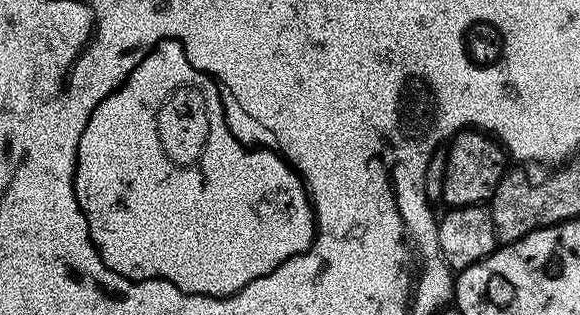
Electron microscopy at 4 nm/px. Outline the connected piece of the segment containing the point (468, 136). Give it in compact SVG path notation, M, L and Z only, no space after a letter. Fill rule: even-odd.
M466 129L450 139L446 150L447 163L443 166L444 207L482 206L490 203L493 192L497 192L497 184L501 184L509 166L509 158L503 147L492 135L481 130Z

